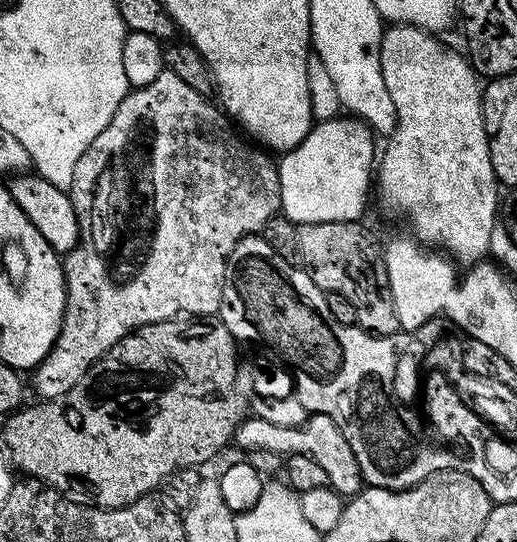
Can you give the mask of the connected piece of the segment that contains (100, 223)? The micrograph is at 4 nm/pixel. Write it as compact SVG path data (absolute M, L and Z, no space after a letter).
M163 69L160 77L152 81L152 85L135 87L127 91L112 121L108 121L104 133L100 133L100 137L96 137L96 141L92 141L88 149L84 149L84 157L76 161L76 173L68 194L76 209L80 238L78 238L78 244L71 251L65 252L62 259L62 276L66 282L66 308L62 318L62 328L48 357L44 357L44 361L32 371L34 387L39 391L42 399L59 399L61 395L68 393L68 389L72 389L72 385L76 385L76 381L80 381L80 377L88 373L90 366L108 349L112 349L112 345L116 345L116 341L120 341L129 331L156 321L177 319L181 315L186 317L217 316L222 304L226 262L232 249L245 235L259 234L263 230L261 227L274 214L277 216L281 212L277 162L273 158L270 160L271 156L265 150L251 146L236 130L235 124L227 118L221 106L214 104L213 107L205 99L206 97L203 92L192 89L192 85L187 85L182 78L176 77L176 73Z

